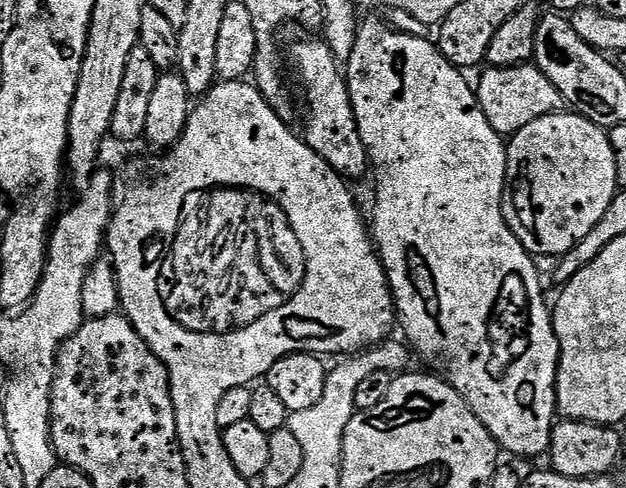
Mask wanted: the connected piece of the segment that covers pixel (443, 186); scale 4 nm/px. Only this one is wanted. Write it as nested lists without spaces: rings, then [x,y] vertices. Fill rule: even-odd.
[[[383,17],[368,18],[365,22],[363,19],[363,21],[359,23],[352,55],[346,60],[347,82],[353,100],[353,108],[357,116],[357,124],[361,130],[361,136],[365,141],[365,146],[368,149],[368,156],[371,165],[374,167],[374,174],[376,170],[376,226],[374,222],[374,238],[378,243],[380,261],[384,263],[384,270],[388,274],[388,282],[392,286],[392,296],[398,315],[399,325],[401,327],[404,325],[404,330],[408,333],[408,335],[406,335],[407,341],[414,347],[417,355],[425,354],[426,357],[432,358],[434,365],[441,366],[441,368],[445,370],[443,373],[446,375],[446,380],[466,399],[468,406],[478,416],[478,420],[482,420],[484,427],[492,433],[492,438],[496,441],[496,444],[500,447],[501,451],[507,452],[509,455],[518,458],[536,460],[536,457],[538,457],[539,454],[547,455],[549,451],[551,451],[552,428],[558,421],[558,411],[556,409],[556,369],[560,367],[560,345],[558,344],[558,336],[554,332],[550,302],[547,302],[547,300],[544,299],[544,286],[540,283],[542,272],[536,266],[536,258],[529,254],[528,250],[518,240],[518,236],[514,236],[514,232],[508,227],[508,221],[504,215],[506,191],[510,186],[510,170],[508,174],[510,163],[508,160],[508,148],[505,135],[500,134],[492,127],[490,120],[486,116],[486,112],[480,106],[480,101],[476,99],[473,83],[468,83],[467,80],[464,79],[464,74],[465,71],[461,69],[461,67],[456,66],[443,52],[441,52],[439,45],[437,45],[435,41],[427,38],[419,38],[418,36],[401,34],[396,29],[393,29]]]

